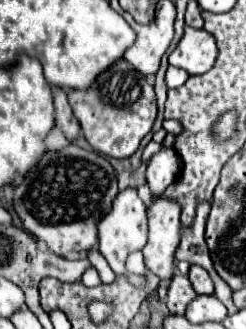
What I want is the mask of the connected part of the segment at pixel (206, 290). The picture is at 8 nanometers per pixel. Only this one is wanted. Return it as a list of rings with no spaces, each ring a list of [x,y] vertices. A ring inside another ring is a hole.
[[[190,266],[188,276],[190,276],[190,282],[198,294],[212,294],[214,292],[214,284],[202,266]]]

